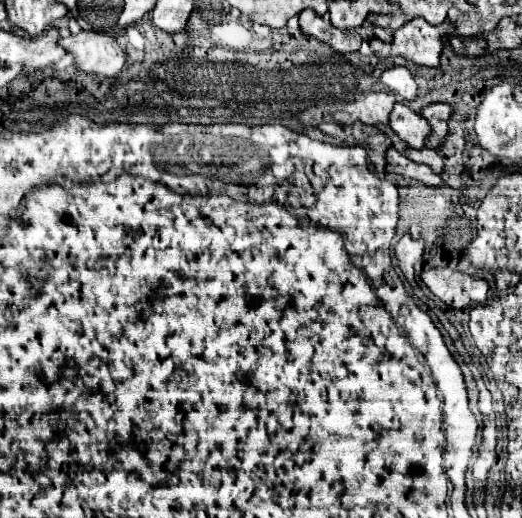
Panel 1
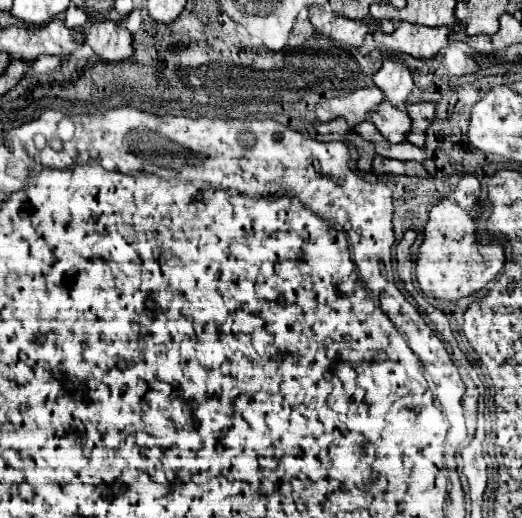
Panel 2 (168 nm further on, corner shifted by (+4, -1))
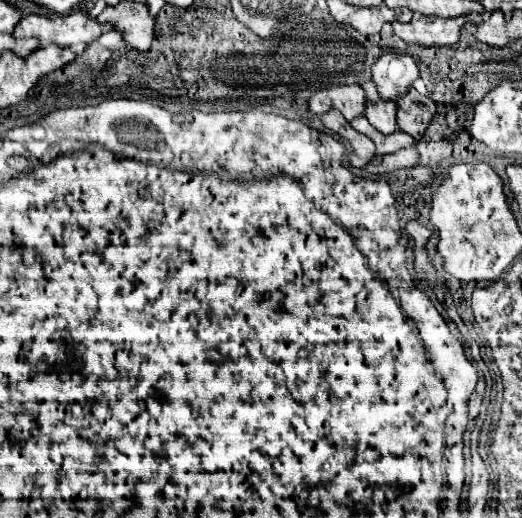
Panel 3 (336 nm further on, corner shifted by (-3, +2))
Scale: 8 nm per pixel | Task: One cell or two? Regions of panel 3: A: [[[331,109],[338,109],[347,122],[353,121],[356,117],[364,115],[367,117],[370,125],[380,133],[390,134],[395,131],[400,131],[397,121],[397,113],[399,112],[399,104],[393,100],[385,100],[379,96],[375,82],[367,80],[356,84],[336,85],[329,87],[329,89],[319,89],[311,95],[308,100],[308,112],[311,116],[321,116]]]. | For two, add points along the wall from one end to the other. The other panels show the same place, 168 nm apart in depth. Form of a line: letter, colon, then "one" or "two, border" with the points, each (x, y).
A: two, border (360, 83), (366, 96), (364, 114)

